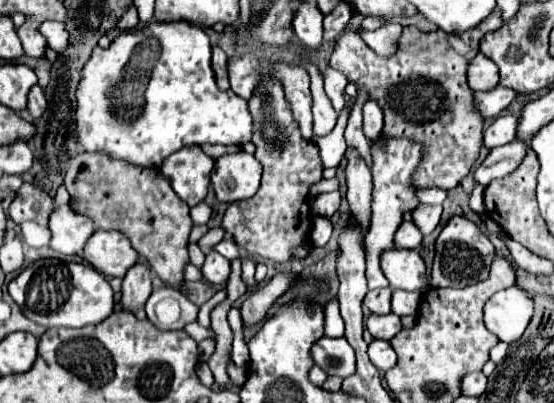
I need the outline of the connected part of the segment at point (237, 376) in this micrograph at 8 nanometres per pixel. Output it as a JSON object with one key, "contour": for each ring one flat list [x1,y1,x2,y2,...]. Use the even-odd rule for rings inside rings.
{"contour":[[229,364,227,366,227,374,229,374,229,378,231,378,231,384,233,386,245,386,245,380,247,380,247,374,245,374,245,370,243,368,237,368,235,364]]}

